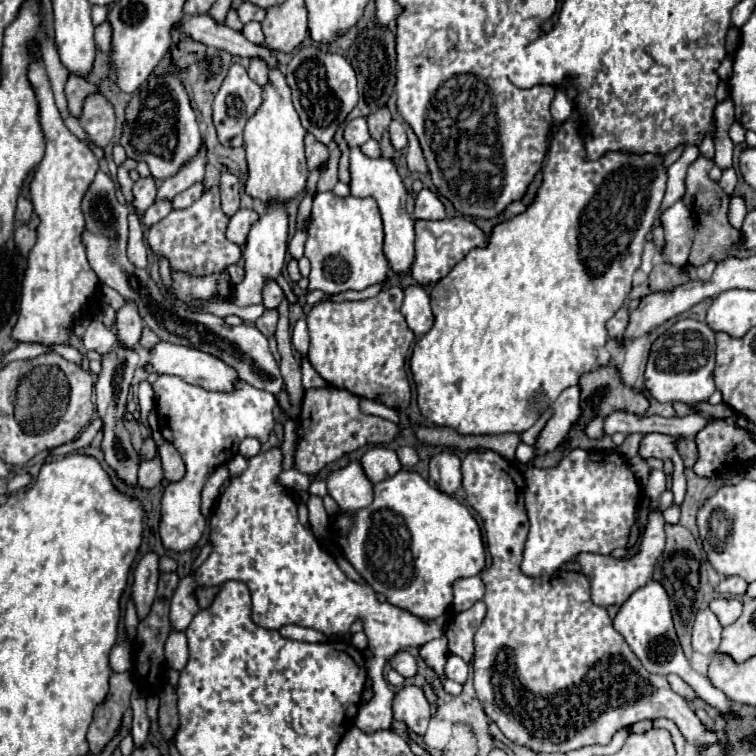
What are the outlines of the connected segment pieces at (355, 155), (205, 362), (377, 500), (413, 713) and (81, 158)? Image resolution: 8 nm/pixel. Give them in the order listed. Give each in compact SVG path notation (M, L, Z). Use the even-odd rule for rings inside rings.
M352 148L350 172L350 194L356 198L374 198L378 202L384 222L384 256L390 270L396 276L406 276L414 264L414 220L406 212L406 188L396 166L384 158L366 158L360 148Z
M160 342L152 348L152 360L148 362L148 370L156 372L156 374L172 374L172 376L180 376L182 380L186 380L188 384L200 386L204 390L214 390L214 392L234 392L236 384L240 382L240 376L236 372L236 368L232 368L230 364L224 364L224 360L208 354L208 352L200 352L196 348L184 348L178 344L170 344L170 342Z
M400 470L392 478L374 484L374 502L354 516L338 514L332 522L330 536L342 548L346 560L368 582L368 586L372 586L378 594L384 594L390 604L404 608L422 620L434 620L450 608L452 582L456 578L476 576L486 566L482 532L468 508L454 496L430 486L418 472L410 470Z
M404 686L400 692L396 692L392 710L394 716L418 736L424 736L434 712L418 686Z
M40 60L30 66L28 78L36 88L40 104L40 124L46 136L46 154L30 182L30 196L40 224L36 230L36 246L28 254L28 268L22 280L20 316L16 328L12 330L12 340L24 344L64 344L74 334L74 316L88 310L90 300L100 284L96 272L92 272L88 264L84 242L80 240L80 232L84 232L82 198L98 172L98 162L92 150L64 126L64 120L54 104L44 64Z

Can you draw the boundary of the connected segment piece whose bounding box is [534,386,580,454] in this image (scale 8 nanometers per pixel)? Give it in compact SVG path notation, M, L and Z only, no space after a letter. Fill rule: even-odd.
M570 386L566 388L558 400L552 404L552 416L542 428L542 432L536 438L536 452L552 452L568 434L570 426L578 420L580 416L580 388Z

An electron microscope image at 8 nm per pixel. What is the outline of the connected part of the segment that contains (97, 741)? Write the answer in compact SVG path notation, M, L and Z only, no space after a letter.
M130 672L110 674L110 692L106 700L94 710L94 720L88 730L90 752L100 752L106 742L116 734L124 710L130 706L130 694L134 690Z

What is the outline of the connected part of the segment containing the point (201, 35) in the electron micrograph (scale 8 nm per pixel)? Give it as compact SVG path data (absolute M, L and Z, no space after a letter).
M208 14L184 16L184 20L180 20L180 24L176 24L176 30L180 30L184 36L194 38L206 46L226 50L232 56L240 56L240 58L260 56L260 60L264 60L268 64L268 68L278 68L278 60L272 50L268 50L266 46L248 42L240 32L228 28L226 24L214 22Z

